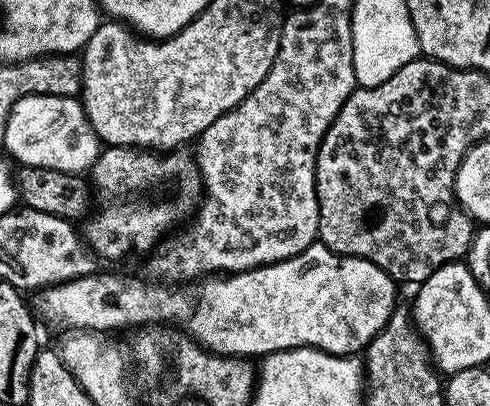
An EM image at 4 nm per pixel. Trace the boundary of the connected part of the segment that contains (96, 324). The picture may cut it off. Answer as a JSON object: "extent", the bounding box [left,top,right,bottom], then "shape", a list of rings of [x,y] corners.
{"extent":[32,242,399,358],"shape":[[[321,242],[310,244],[308,250],[275,264],[265,264],[247,272],[211,275],[197,285],[197,287],[199,286],[198,292],[194,289],[194,286],[187,286],[182,282],[151,282],[149,279],[146,280],[133,280],[130,276],[117,276],[114,272],[98,270],[95,271],[93,276],[81,276],[63,284],[53,284],[51,288],[37,289],[33,293],[32,311],[39,321],[47,320],[50,324],[59,324],[62,328],[70,328],[66,330],[81,330],[99,334],[114,334],[110,332],[116,331],[117,328],[141,330],[147,326],[173,326],[197,340],[207,352],[212,352],[215,356],[237,356],[239,358],[255,358],[254,356],[258,356],[257,358],[265,358],[272,352],[283,352],[289,348],[319,348],[321,352],[327,352],[333,356],[352,356],[361,353],[374,341],[376,334],[380,334],[380,330],[384,330],[384,326],[390,320],[390,315],[394,313],[396,307],[394,299],[398,296],[399,288],[396,281],[380,266],[376,266],[364,258],[341,256],[339,252],[334,252],[327,244]]]}

